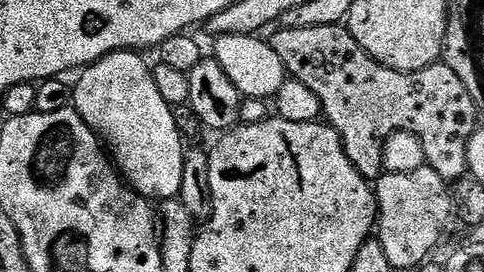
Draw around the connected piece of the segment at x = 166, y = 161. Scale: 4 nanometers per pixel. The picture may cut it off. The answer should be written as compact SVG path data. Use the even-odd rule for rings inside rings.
M119 50L118 53L109 54L85 67L77 75L78 83L73 83L72 106L82 117L84 124L88 124L88 128L108 147L109 157L130 189L151 200L174 200L180 192L180 180L184 180L186 150L182 146L178 122L174 119L175 111L166 103L164 96L160 96L151 67L146 67L142 58L145 57L141 53Z

